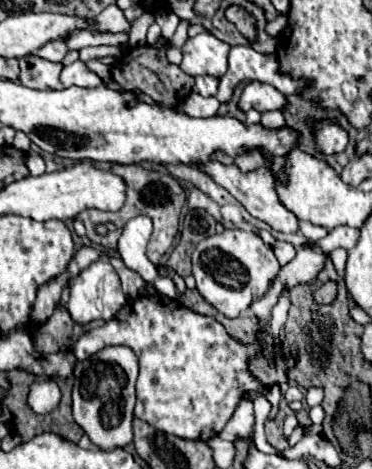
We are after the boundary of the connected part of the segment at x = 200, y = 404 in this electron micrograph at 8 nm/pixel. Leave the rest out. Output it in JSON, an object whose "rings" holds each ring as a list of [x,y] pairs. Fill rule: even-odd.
{"rings":[[[143,295],[129,301],[103,327],[85,333],[75,343],[73,355],[85,361],[105,345],[127,345],[139,357],[135,417],[183,439],[209,441],[219,435],[243,395],[265,389],[247,367],[251,357],[263,353],[259,339],[241,343],[215,319],[199,315],[165,295]]]}

